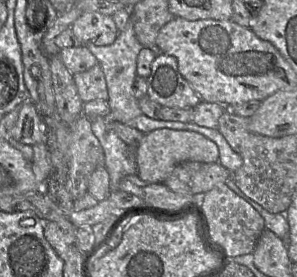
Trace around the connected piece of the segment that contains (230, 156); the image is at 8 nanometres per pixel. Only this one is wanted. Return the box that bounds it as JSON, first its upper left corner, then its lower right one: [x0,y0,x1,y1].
[163,121,242,173]

